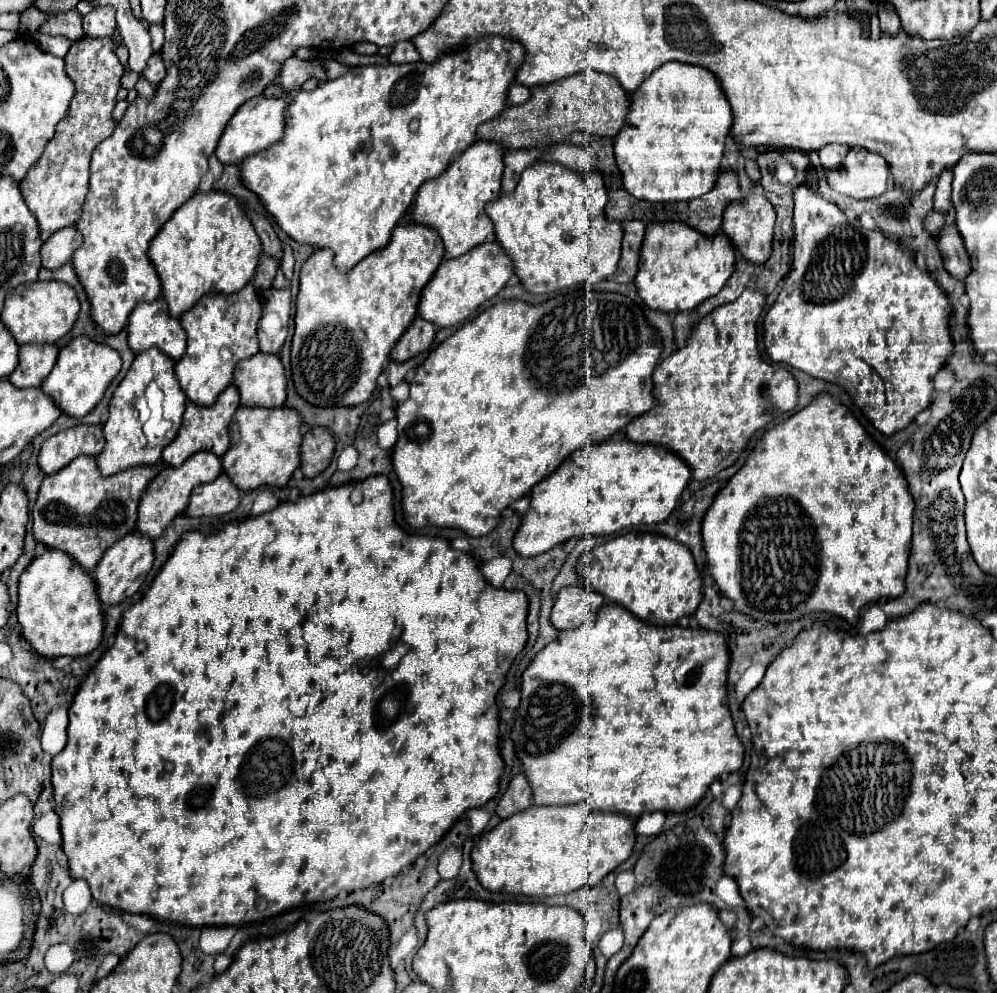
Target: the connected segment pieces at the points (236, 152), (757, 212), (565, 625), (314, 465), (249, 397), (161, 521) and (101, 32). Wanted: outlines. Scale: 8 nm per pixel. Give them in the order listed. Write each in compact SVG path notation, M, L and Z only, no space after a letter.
M256 96L244 102L226 124L226 130L216 148L218 160L222 164L242 164L248 156L278 142L286 130L286 108L288 108L288 98L276 98L276 96L272 98Z
M748 194L744 200L732 202L732 204L726 206L722 230L730 236L732 244L736 246L736 250L746 260L756 262L756 264L762 264L770 256L770 242L772 242L774 220L776 220L776 210L770 204L770 200L766 196L762 196L762 194Z
M566 586L558 592L550 622L558 630L578 628L584 622L596 620L602 604L604 596L600 596L598 592L592 592L584 586Z
M310 428L302 440L302 472L306 478L314 478L324 472L334 456L336 440L328 428Z
M258 352L234 368L234 386L244 406L278 408L286 402L286 370L278 354Z
M196 452L194 456L190 456L180 468L164 468L144 490L140 506L138 506L138 532L142 532L144 536L150 536L152 540L156 540L164 528L172 522L174 516L182 514L184 508L188 508L188 500L192 494L192 488L202 484L202 482L212 482L220 476L222 472L222 460L212 454L212 452Z
M98 6L84 16L84 32L92 38L112 36L116 28L116 16L110 6Z

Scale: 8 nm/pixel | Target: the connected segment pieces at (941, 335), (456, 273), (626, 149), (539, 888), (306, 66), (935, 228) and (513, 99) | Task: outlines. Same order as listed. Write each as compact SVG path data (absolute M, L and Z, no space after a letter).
M800 184L794 196L794 252L792 252L792 272L784 280L784 288L774 302L774 306L768 310L764 318L764 346L768 356L774 362L784 362L788 366L794 366L814 378L828 380L834 384L840 384L854 400L854 404L872 420L872 424L886 436L906 428L918 412L930 406L930 394L934 392L934 374L944 368L946 360L954 352L954 342L950 336L950 316L952 316L952 306L946 296L946 292L938 286L936 278L928 270L920 270L916 266L916 260L910 256L906 248L902 248L896 240L884 238L880 230L866 230L858 224L850 224L844 212L832 204L822 200L814 190L810 190L806 184Z
M498 242L480 244L464 256L450 258L440 264L432 282L422 292L418 316L422 316L438 328L454 326L470 318L472 312L476 312L484 302L492 300L506 286L510 276L514 276L514 264L512 258L504 252L504 248Z
M666 62L636 88L632 94L632 106L628 114L630 128L624 128L614 138L614 154L622 172L622 182L628 194L648 202L680 202L702 196L712 190L712 184L720 172L720 160L724 156L724 144L732 130L732 108L720 88L720 82L712 72L700 66Z
M574 804L574 806L530 806L506 820L502 820L496 828L492 828L490 832L484 832L476 846L472 848L472 864L474 864L474 872L480 880L480 884L492 892L512 892L512 894L524 894L524 896L536 896L536 898L544 898L544 896L556 896L556 894L568 894L574 890L580 890L584 886L596 886L604 880L604 876L608 876L610 872L614 872L634 850L636 844L636 830L634 830L634 820L624 816L624 814L614 814L614 812L594 812L590 810L586 804Z
M292 56L292 58L288 58L288 60L282 64L280 74L276 76L276 82L274 82L274 84L278 84L284 92L294 92L294 90L298 90L300 84L302 84L304 80L308 80L310 76L316 76L318 80L322 80L322 78L324 78L322 66L320 66L316 60L306 62L306 60L300 60L300 58Z
M930 212L928 216L926 216L926 230L928 232L932 232L934 236L942 230L942 222L944 222L944 226L946 226L946 220L944 220L944 214L938 214L938 212Z
M512 84L510 86L510 92L508 92L508 104L524 104L524 102L528 102L528 98L530 98L530 88L524 88L524 86L520 86L520 84Z

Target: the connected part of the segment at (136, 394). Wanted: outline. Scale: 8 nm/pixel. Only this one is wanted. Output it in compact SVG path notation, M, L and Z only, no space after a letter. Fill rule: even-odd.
M156 348L136 354L126 378L118 384L110 400L110 416L104 424L106 446L98 454L102 476L112 476L138 464L156 464L164 446L176 438L184 408L186 394L174 376L172 358Z

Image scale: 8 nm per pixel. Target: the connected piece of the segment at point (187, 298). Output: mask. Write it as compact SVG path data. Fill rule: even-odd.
M210 190L186 200L150 242L148 256L162 282L164 300L174 318L182 316L208 292L232 294L244 288L262 256L262 244L232 194Z

